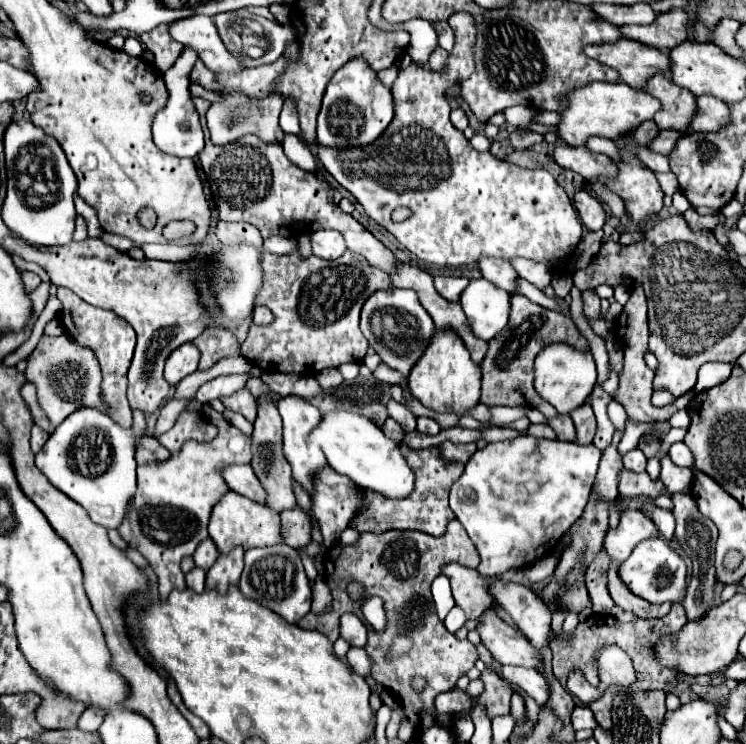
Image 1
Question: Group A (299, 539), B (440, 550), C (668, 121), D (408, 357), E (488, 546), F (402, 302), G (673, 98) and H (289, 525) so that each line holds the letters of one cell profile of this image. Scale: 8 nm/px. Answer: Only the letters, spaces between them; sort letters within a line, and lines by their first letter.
A H
B
C G
D F
E

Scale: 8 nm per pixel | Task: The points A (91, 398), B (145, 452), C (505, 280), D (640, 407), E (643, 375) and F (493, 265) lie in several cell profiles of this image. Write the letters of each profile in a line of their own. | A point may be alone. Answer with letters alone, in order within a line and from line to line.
A
B
C F
D E

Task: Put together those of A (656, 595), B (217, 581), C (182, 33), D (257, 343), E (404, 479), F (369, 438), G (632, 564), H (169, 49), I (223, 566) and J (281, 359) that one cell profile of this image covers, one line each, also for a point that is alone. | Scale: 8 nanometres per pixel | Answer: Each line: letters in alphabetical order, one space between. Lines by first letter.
A G
B I
C
D J
E F
H

